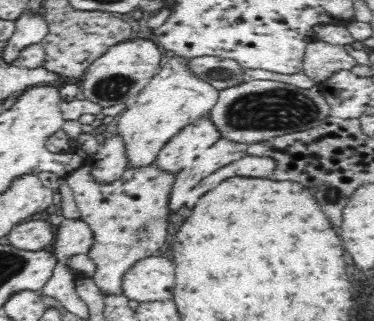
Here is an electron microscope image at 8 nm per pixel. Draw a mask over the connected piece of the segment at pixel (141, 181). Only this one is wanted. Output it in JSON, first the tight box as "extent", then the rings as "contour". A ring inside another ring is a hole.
{"extent":[64,161,177,295],"contour":[[[89,161],[74,169],[64,179],[72,189],[80,219],[89,224],[94,240],[88,257],[95,264],[92,276],[103,295],[123,294],[122,278],[138,261],[152,256],[164,246],[170,193],[177,174],[164,171],[156,165],[128,167],[124,175],[112,184],[101,184],[92,177]]]}

